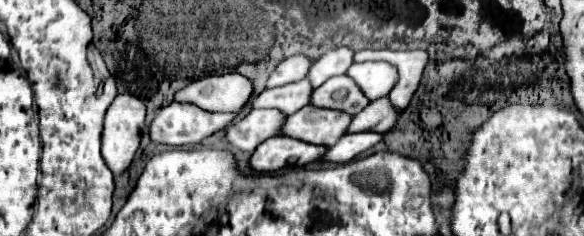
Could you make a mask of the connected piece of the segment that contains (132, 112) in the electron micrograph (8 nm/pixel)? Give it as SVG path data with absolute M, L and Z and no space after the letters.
M118 94L106 110L102 130L102 158L114 176L122 174L138 146L146 120L146 104L132 94Z

